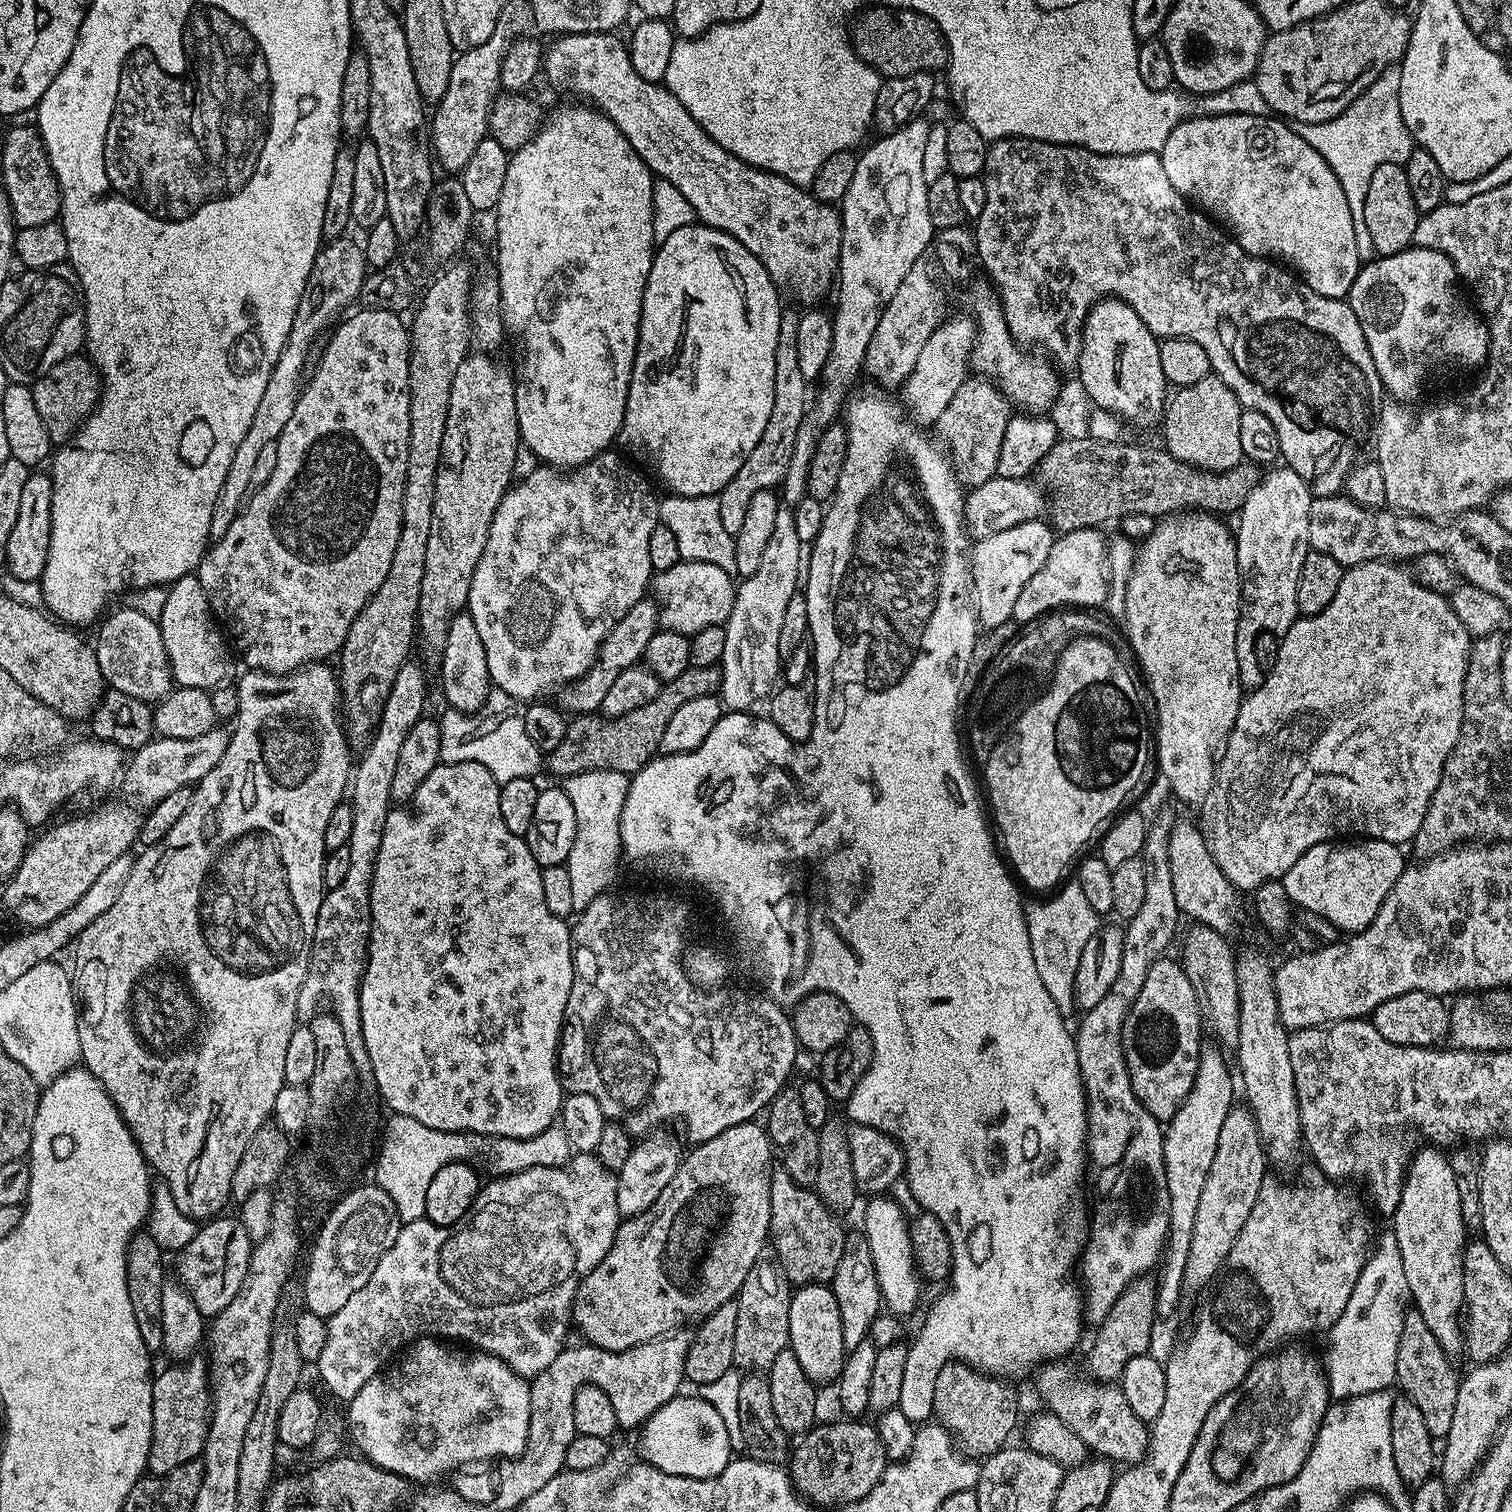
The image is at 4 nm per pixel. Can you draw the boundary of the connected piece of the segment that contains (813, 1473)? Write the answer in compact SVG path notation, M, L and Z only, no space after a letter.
M840 1418L837 1424L817 1423L803 1433L801 1444L791 1449L792 1485L809 1504L836 1510L841 1504L866 1498L866 1494L874 1490L890 1461L875 1427L864 1422L860 1418Z

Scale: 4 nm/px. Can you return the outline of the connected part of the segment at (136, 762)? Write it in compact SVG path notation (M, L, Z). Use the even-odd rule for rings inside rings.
M215 726L201 737L190 739L157 737L152 739L146 746L135 749L125 765L120 780L120 788L121 790L123 788L126 794L124 796L149 808L173 790L198 784L201 778L210 774L210 770L214 770L214 766L218 766L218 762L222 762L222 754L226 754L229 735L227 727Z

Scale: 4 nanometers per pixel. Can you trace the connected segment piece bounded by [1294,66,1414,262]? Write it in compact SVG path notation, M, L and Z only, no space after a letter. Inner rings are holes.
M1389 66L1340 116L1317 124L1295 122L1294 127L1303 140L1310 142L1310 146L1314 146L1314 150L1326 158L1326 166L1334 170L1334 178L1338 178L1338 182L1342 182L1342 190L1346 190L1346 202L1350 202L1350 214L1354 218L1354 242L1358 242L1358 258L1361 262L1377 259L1370 230L1366 230L1366 190L1378 166L1404 165L1414 147L1412 131L1406 122L1402 122L1399 67Z

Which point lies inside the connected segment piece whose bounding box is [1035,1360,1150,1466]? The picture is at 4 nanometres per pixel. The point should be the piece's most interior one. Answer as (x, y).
(1098, 1412)

